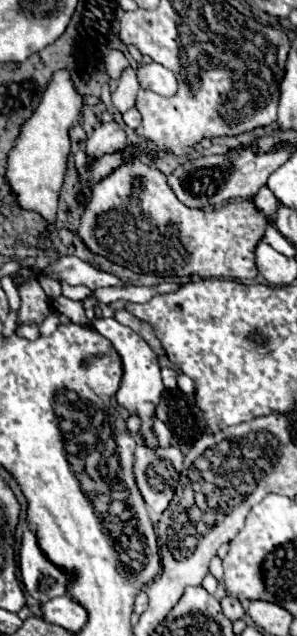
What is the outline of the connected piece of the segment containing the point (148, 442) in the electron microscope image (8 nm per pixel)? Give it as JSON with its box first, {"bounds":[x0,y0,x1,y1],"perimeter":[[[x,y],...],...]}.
{"bounds":[92,317,164,449],"perimeter":[[[100,317],[100,319],[94,319],[92,321],[92,327],[96,331],[100,331],[106,339],[112,341],[112,345],[116,347],[116,351],[120,353],[122,357],[122,363],[124,363],[124,377],[122,377],[122,383],[120,383],[120,389],[116,393],[116,401],[118,405],[122,405],[124,409],[128,409],[130,415],[138,415],[142,425],[140,425],[140,437],[144,441],[144,445],[148,449],[156,449],[158,447],[158,437],[152,429],[152,417],[154,417],[154,411],[156,411],[156,405],[164,393],[164,385],[162,385],[162,377],[160,377],[160,365],[158,365],[158,355],[148,347],[148,343],[138,335],[134,333],[130,327],[124,327],[120,325],[114,317]]]}

